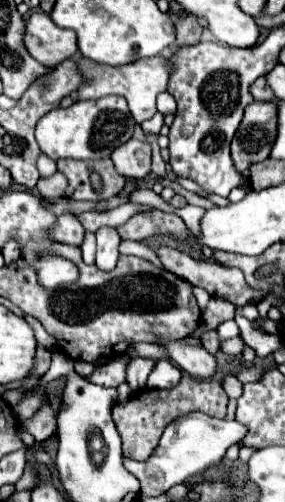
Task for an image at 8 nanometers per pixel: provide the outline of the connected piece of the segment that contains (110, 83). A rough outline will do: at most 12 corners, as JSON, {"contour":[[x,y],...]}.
{"contour":[[156,56],[126,66],[78,58],[78,100],[118,94],[142,124],[156,114],[172,64]]}

